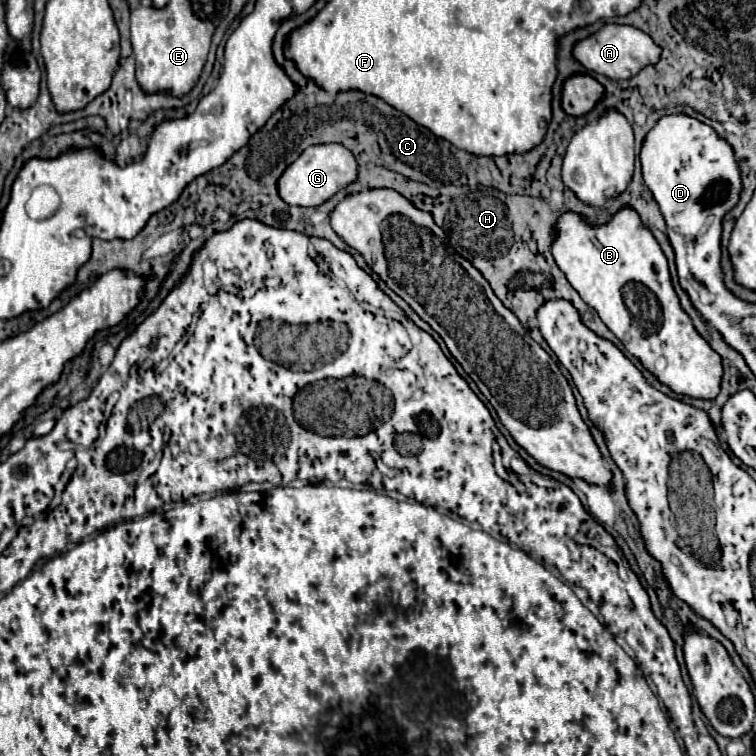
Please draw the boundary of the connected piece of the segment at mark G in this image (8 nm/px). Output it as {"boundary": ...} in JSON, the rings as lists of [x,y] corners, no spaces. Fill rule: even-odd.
{"boundary":[[[318,144],[306,148],[278,178],[278,194],[286,204],[318,206],[338,192],[338,188],[356,180],[358,164],[350,150],[340,144]]]}

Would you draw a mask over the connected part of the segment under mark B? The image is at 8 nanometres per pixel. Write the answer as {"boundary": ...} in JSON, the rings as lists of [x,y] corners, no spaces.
{"boundary":[[[630,206],[620,208],[604,224],[594,224],[574,210],[562,212],[554,222],[556,238],[550,244],[550,252],[564,272],[572,288],[580,298],[598,312],[602,322],[616,334],[624,348],[636,356],[646,370],[650,370],[662,384],[670,386],[676,394],[686,394],[692,398],[712,400],[718,394],[718,384],[722,378],[722,364],[718,354],[698,336],[688,314],[680,308],[678,296],[672,288],[666,256],[660,250],[652,232],[644,226],[640,214]]]}

